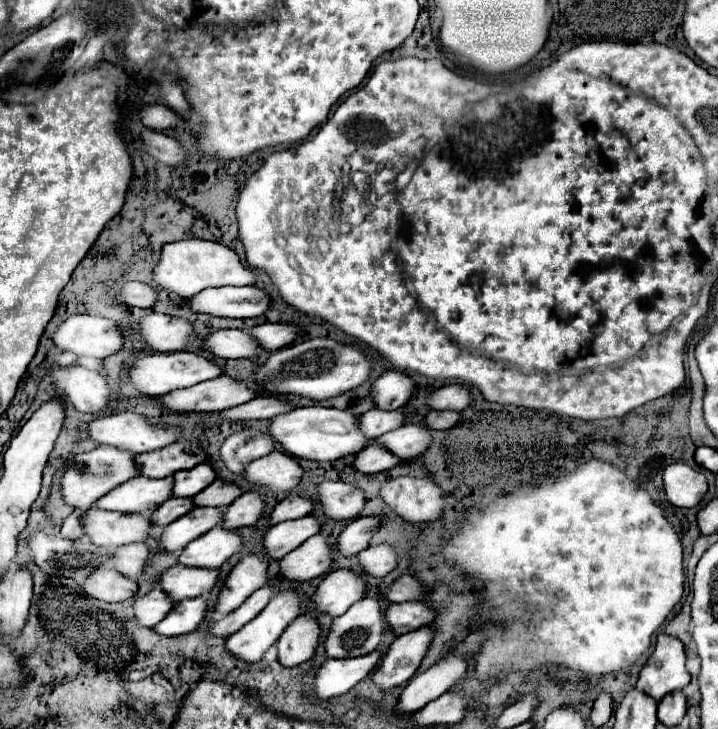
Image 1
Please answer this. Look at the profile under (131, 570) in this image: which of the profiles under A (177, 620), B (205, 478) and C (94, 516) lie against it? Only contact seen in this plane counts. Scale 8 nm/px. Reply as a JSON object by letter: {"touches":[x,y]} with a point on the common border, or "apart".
{"A":"apart","B":"apart","C":{"touches":[128,543]}}

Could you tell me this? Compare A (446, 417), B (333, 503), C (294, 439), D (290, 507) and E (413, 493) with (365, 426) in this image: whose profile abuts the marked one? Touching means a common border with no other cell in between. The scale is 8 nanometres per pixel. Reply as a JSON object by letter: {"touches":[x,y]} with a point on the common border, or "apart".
{"A":"apart","B":"apart","C":{"touches":[360,430]},"D":"apart","E":"apart"}

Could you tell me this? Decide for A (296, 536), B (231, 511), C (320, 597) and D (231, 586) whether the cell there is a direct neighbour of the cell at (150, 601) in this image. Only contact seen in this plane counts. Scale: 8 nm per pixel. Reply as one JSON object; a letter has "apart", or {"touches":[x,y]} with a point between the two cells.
{"A":"apart","B":"apart","C":"apart","D":"apart"}

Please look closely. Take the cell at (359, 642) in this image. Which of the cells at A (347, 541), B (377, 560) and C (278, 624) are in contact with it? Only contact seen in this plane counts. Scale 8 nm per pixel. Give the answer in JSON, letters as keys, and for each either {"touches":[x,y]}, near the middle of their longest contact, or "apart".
{"A":"apart","B":"apart","C":"apart"}

